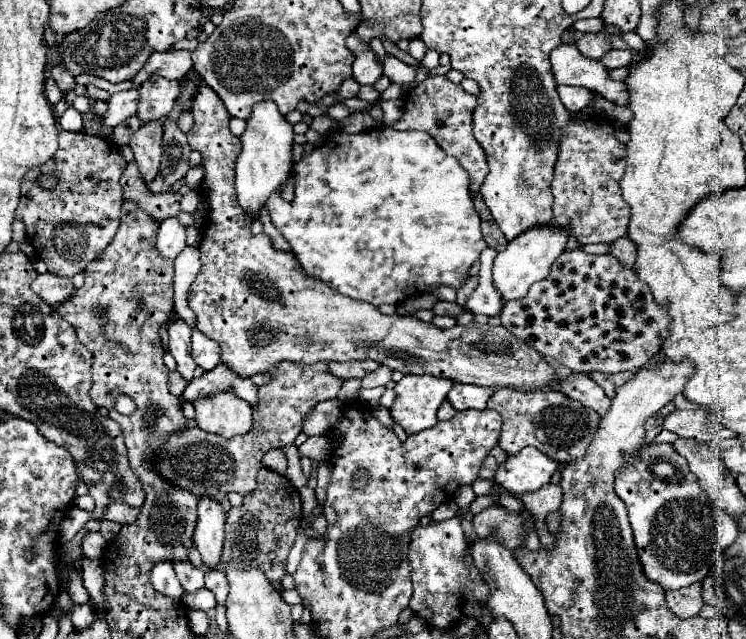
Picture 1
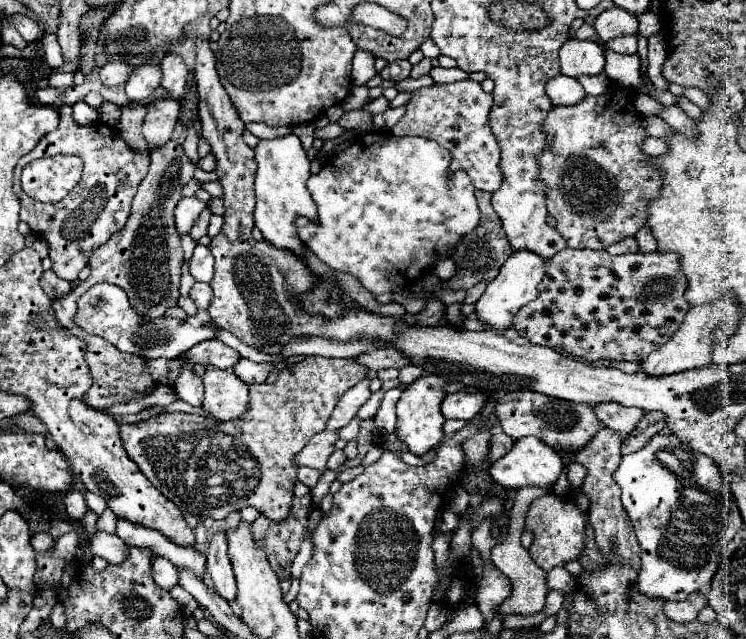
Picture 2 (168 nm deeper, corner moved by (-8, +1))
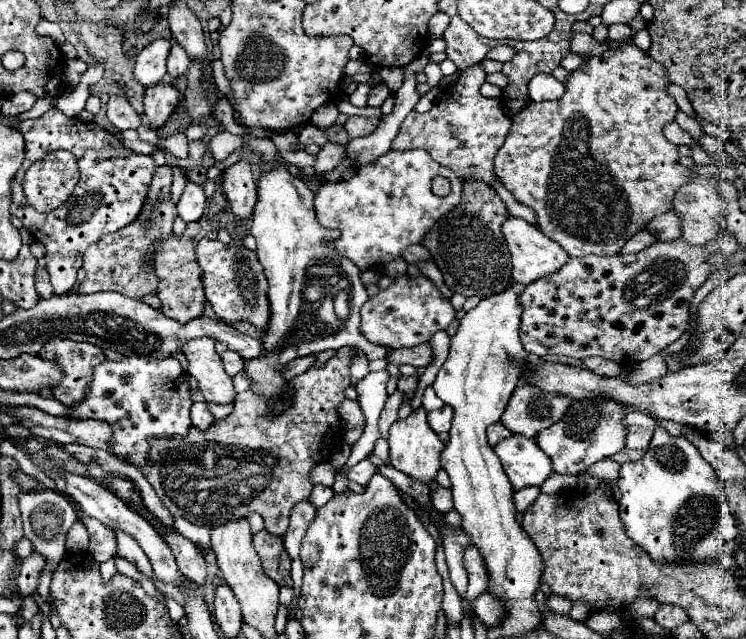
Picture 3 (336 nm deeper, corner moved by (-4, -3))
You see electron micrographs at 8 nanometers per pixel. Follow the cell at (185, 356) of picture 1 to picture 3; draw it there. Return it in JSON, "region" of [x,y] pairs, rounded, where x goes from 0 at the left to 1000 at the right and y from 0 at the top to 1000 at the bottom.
{"region":[[[261,629],[261,632],[256,635],[256,660],[259,660],[264,670],[269,670],[269,673],[280,670],[280,667],[288,660],[288,654],[286,654],[283,645],[277,642],[277,632],[275,632],[275,629]]]}

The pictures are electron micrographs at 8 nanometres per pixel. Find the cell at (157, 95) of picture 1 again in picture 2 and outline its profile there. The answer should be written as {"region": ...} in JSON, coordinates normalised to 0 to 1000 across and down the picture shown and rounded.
{"region":[[[221,85],[221,91],[216,94],[216,106],[218,106],[218,125],[216,135],[232,150],[232,153],[245,153],[248,147],[248,125],[252,119],[252,106],[245,97],[245,91],[240,85]]]}

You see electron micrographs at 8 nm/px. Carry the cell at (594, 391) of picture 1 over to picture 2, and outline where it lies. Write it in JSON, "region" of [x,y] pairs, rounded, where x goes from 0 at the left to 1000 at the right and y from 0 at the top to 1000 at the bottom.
{"region":[[[800,635],[798,648],[811,670],[824,673],[830,679],[846,679],[865,651],[862,642],[840,635]]]}

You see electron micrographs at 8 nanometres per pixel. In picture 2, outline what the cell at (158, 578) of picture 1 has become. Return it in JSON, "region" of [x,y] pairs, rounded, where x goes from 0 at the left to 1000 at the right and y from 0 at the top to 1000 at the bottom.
{"region":[[[210,867],[202,870],[202,889],[205,889],[205,908],[218,923],[229,923],[237,917],[237,886],[232,886],[224,873],[216,873]]]}

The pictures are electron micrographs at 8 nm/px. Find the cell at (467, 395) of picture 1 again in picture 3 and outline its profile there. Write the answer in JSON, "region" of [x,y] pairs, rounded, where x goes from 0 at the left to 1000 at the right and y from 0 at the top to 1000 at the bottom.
{"region":[[[594,635],[588,642],[580,642],[572,648],[572,657],[575,657],[575,667],[591,679],[591,676],[602,676],[605,670],[605,660],[607,660],[607,638],[605,635]]]}

